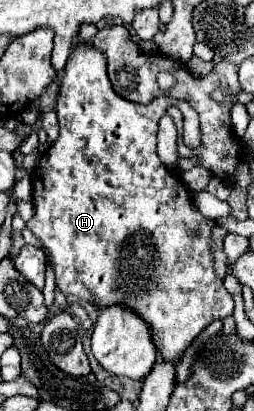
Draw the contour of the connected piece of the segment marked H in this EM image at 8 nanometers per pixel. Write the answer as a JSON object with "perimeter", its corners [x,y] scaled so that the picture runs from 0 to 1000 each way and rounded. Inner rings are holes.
{"perimeter":[[[291,109],[228,226],[220,275],[236,328],[173,367],[118,426],[134,528],[102,543],[189,611],[220,698],[260,723],[307,732],[354,732],[362,723],[394,752],[472,742],[543,762],[543,771],[583,786],[622,859],[669,883],[701,883],[724,849],[740,849],[835,781],[882,776],[921,757],[921,727],[843,659],[835,557],[850,538],[764,509],[740,450],[669,421],[614,377],[622,294],[669,258],[701,260],[724,280],[724,348],[740,358],[787,353],[780,275],[732,251],[709,255],[701,243],[654,234],[618,236],[583,255],[480,241],[425,197],[417,139],[370,114]]]}

